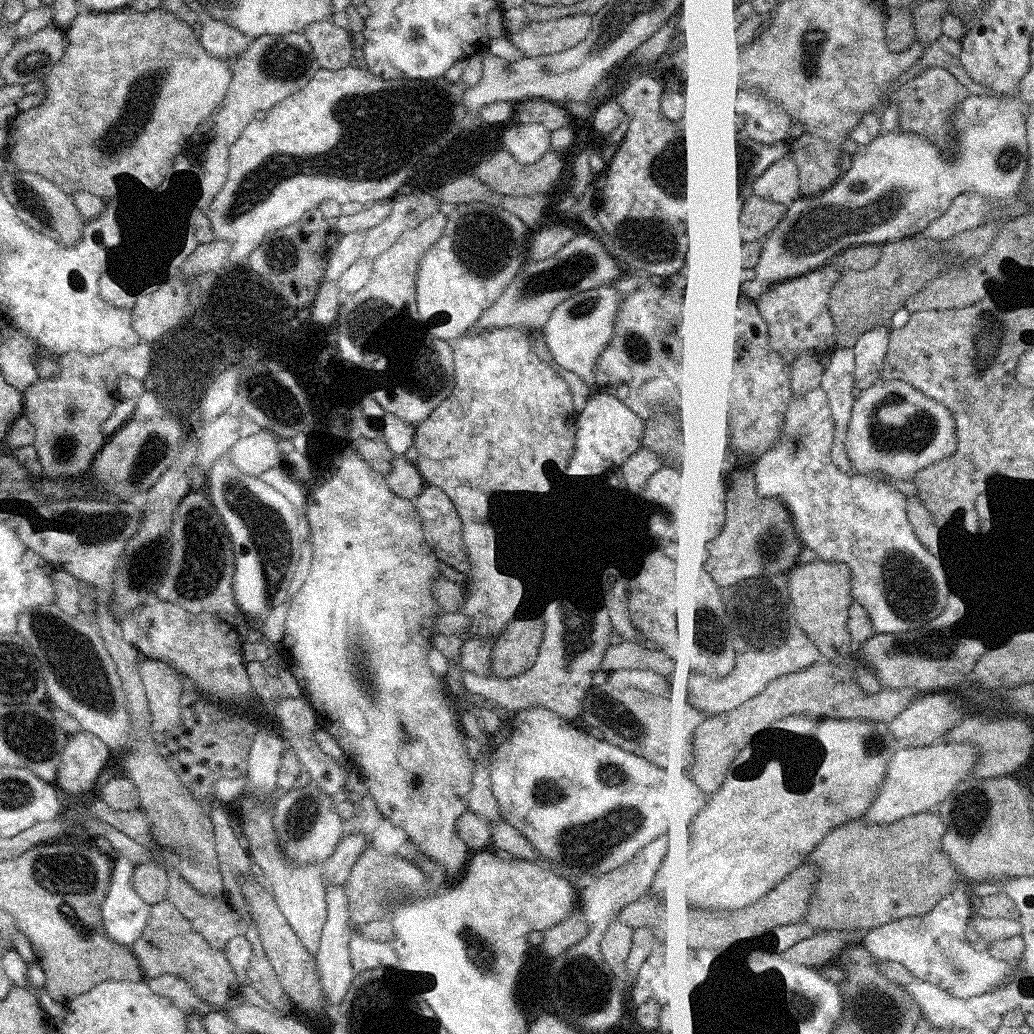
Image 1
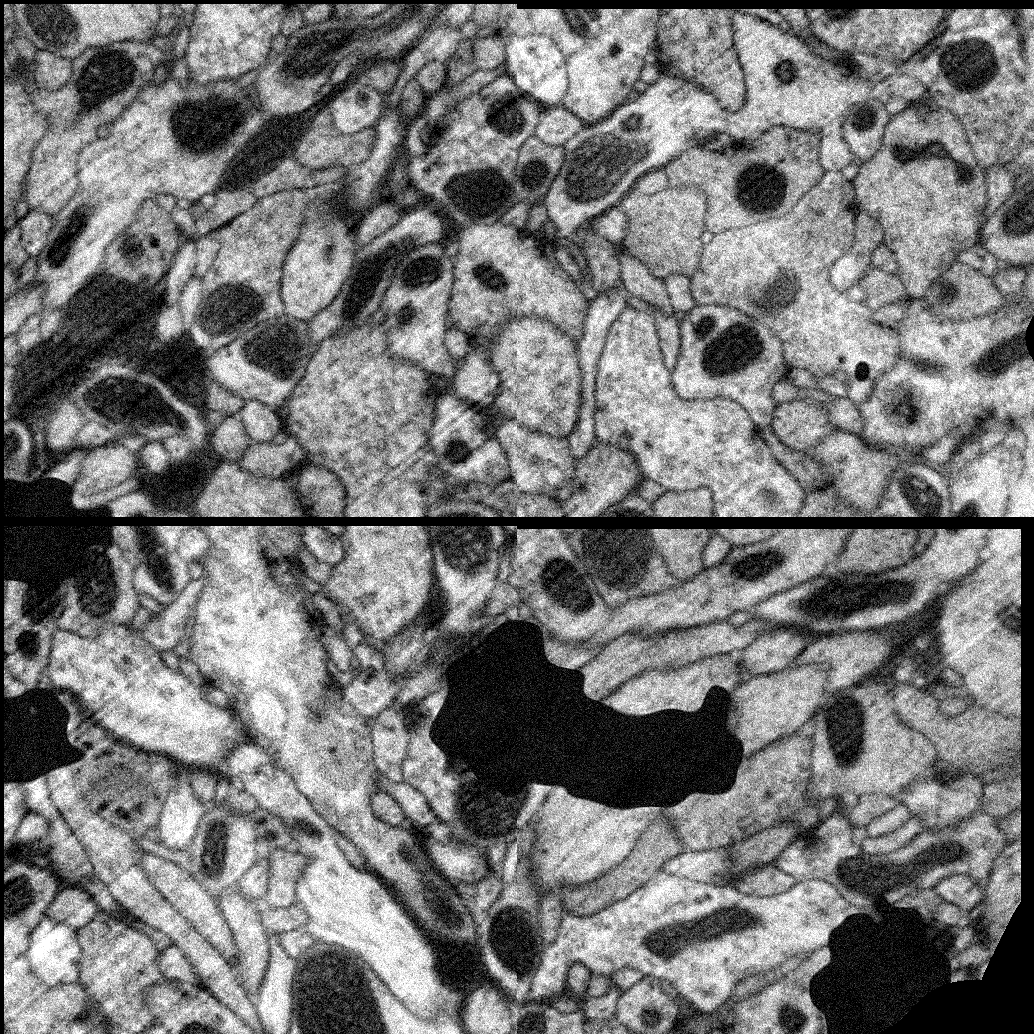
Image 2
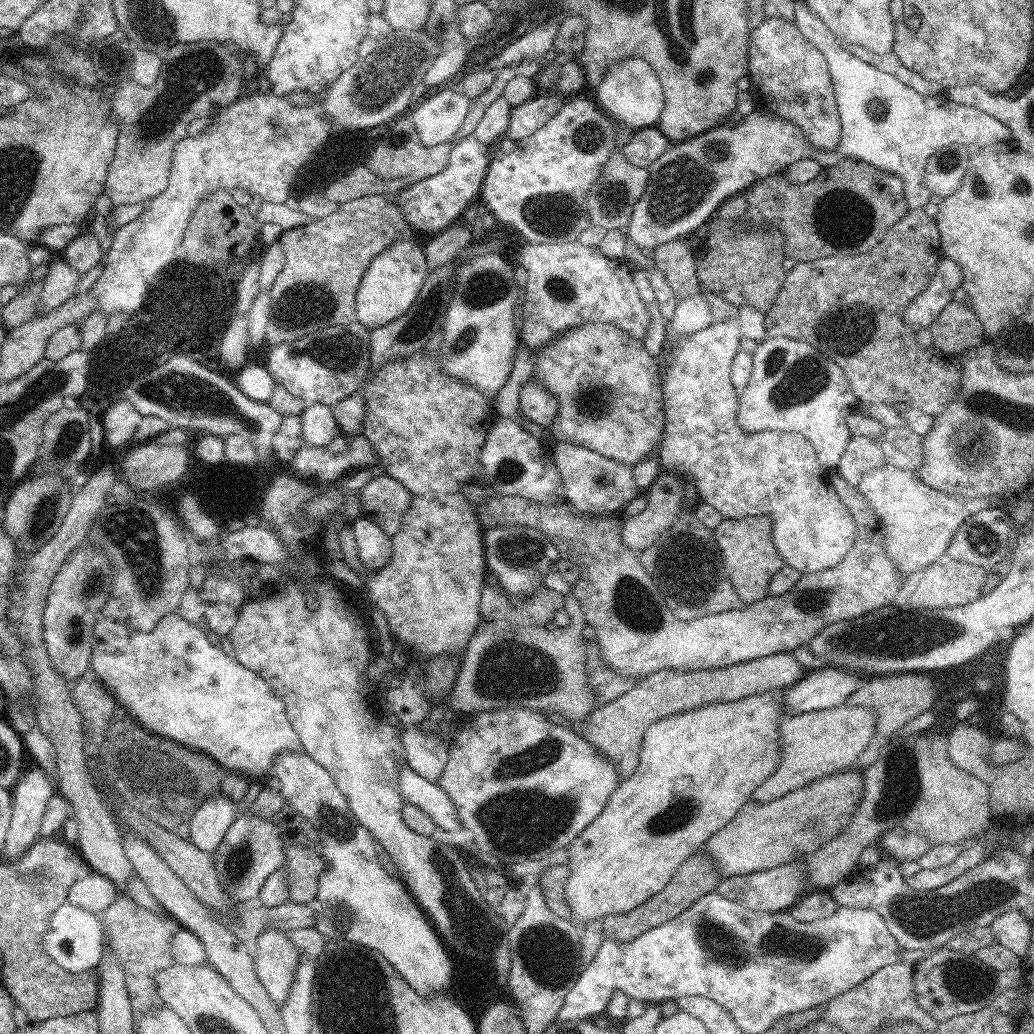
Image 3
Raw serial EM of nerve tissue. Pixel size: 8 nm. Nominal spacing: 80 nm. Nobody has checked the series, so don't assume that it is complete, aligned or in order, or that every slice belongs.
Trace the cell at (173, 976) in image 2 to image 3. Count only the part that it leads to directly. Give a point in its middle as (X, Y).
(188, 951)

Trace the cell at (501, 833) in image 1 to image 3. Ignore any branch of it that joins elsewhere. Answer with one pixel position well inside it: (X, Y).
(440, 808)

